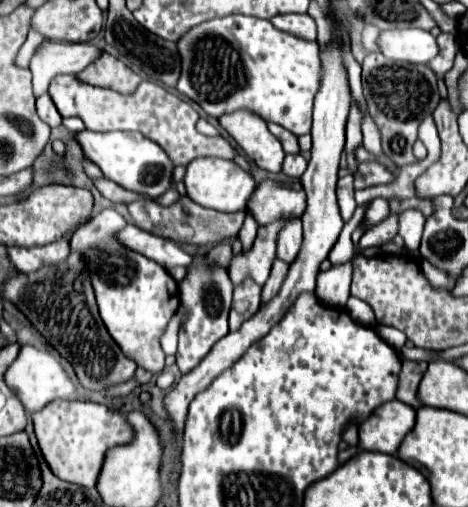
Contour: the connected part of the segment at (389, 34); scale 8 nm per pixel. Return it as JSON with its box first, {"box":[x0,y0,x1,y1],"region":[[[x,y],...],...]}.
{"box":[380,29,438,63],"region":[[[390,29],[380,33],[382,53],[394,61],[428,63],[438,55],[436,37],[424,29]]]}

